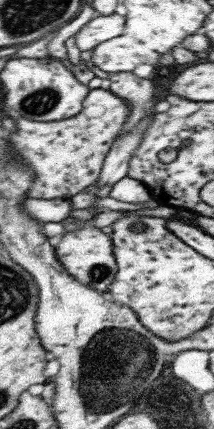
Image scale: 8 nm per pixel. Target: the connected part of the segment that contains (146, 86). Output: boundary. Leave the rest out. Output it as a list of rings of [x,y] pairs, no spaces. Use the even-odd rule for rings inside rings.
[[[118,72],[109,75],[110,85],[108,91],[114,95],[126,99],[128,105],[128,116],[120,128],[117,137],[128,133],[130,129],[136,127],[136,123],[144,117],[144,109],[148,109],[152,101],[153,84],[149,78],[141,79],[131,72]]]

